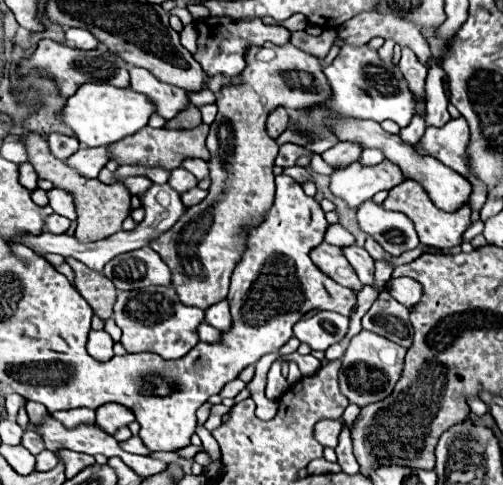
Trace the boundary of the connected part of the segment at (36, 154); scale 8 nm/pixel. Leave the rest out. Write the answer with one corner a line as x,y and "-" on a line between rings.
25,132
21,136
21,140
25,144
29,162
35,168
37,176
51,180
55,188
61,188
61,190
65,190
65,192
69,192
73,196
73,204
75,204
75,212
77,212
77,220
75,220
77,228
75,228
73,236
79,242
101,240
101,238
107,238
107,236
121,230
121,224
123,224
125,216
129,216
129,212
131,212
131,192
127,190
125,184
117,182
113,186
107,186
97,178
91,180
91,178
85,178
85,176
73,172
71,168
65,166
63,160
55,158
49,152
47,136
41,136
37,132

